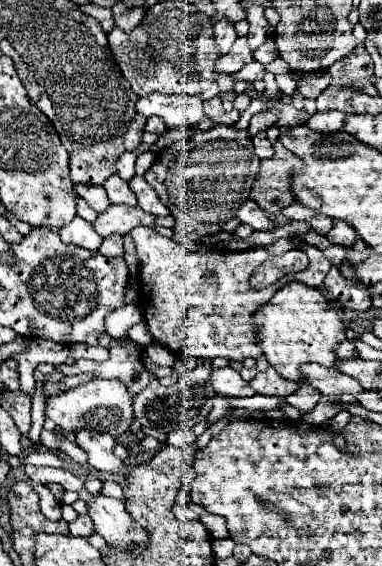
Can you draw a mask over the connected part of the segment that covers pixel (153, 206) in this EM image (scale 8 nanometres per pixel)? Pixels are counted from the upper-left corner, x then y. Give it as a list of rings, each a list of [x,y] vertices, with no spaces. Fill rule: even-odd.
[[[134,176],[130,180],[130,190],[136,194],[138,198],[138,206],[154,216],[168,216],[168,208],[160,202],[158,194],[154,192],[154,188],[142,178],[142,176]]]

